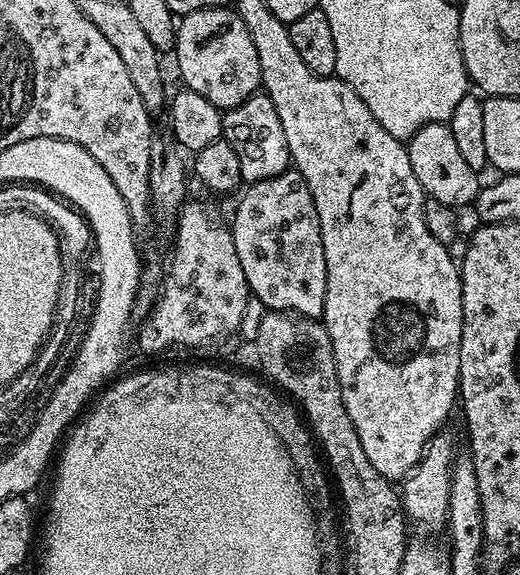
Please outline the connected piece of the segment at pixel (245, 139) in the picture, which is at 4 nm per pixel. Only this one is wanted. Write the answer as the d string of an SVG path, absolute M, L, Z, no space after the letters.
M262 91L223 113L222 140L233 147L244 182L273 179L273 175L288 172L291 165L289 143L285 143L285 131L281 128L277 107L273 107L273 99L269 99Z

